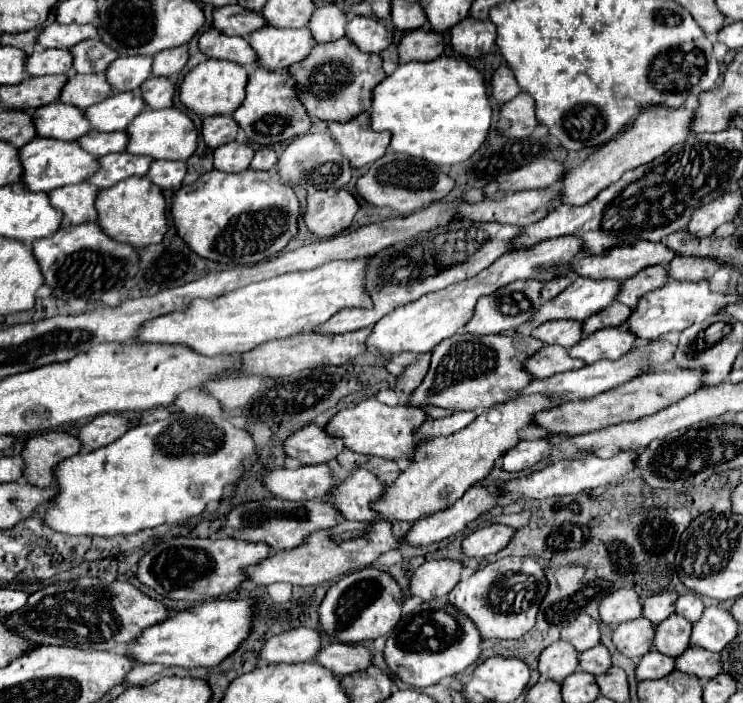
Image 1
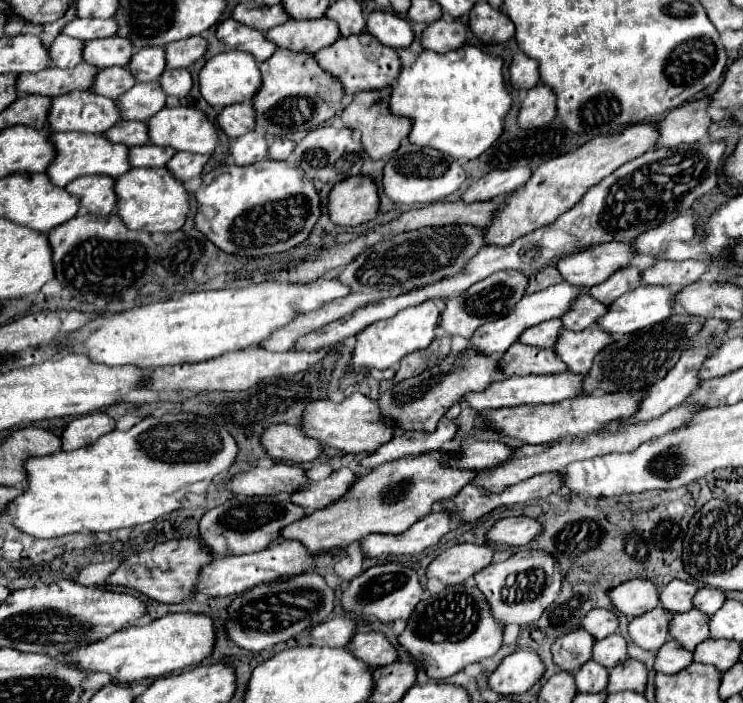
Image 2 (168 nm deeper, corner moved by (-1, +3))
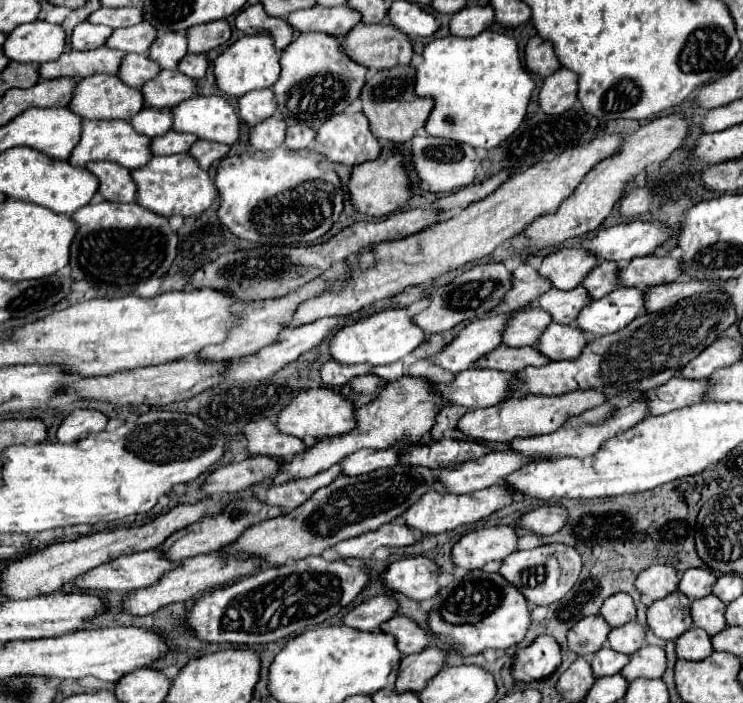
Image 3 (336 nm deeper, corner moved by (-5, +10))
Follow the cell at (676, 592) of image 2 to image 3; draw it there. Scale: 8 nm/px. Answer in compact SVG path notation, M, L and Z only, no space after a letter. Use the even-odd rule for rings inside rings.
M693 567L683 573L679 591L685 593L689 599L701 599L701 597L711 595L715 581L717 581L715 571L711 571L707 567Z

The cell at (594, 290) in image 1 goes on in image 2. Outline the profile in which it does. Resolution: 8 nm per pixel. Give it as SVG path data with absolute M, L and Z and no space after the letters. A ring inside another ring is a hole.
M561 282L557 286L549 286L537 294L525 294L521 304L517 304L517 308L513 308L513 312L509 312L509 316L503 316L501 320L495 320L491 324L483 324L475 334L473 338L469 340L469 346L471 348L479 348L479 352L489 352L491 356L503 356L507 352L507 348L519 340L519 336L535 326L535 324L541 324L545 320L553 320L553 318L563 318L565 312L571 310L571 304L583 296L583 294L589 294L589 288L581 288L581 286L575 286L575 284L567 284L567 282Z

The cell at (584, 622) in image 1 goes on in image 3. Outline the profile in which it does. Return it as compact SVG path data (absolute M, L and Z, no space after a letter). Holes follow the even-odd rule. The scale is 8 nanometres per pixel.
M617 593L603 603L601 615L609 621L611 627L619 627L633 621L637 615L637 609L629 593Z

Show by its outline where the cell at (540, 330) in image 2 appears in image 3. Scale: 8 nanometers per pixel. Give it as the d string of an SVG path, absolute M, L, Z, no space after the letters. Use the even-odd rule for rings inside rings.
M525 307L521 313L515 311L501 333L501 343L509 347L535 345L543 329L551 323L551 317L539 307Z

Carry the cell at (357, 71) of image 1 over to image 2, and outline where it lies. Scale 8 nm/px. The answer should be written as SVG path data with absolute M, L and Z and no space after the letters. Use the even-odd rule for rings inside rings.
M361 32L357 36L349 38L339 38L335 44L323 48L321 52L315 54L317 64L333 76L343 86L345 94L357 94L357 92L367 92L367 90L383 90L391 86L401 70L399 56L393 48L383 46L377 42L369 32Z

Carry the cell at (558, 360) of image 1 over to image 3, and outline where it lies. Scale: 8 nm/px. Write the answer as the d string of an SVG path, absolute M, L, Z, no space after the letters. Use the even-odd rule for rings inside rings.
M499 345L485 357L477 359L473 367L477 369L495 369L495 371L507 371L507 373L517 373L519 369L525 369L529 365L541 367L549 359L541 353L537 353L535 347L507 347Z

